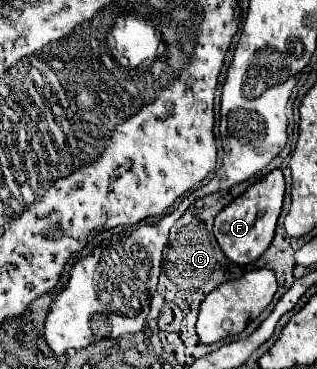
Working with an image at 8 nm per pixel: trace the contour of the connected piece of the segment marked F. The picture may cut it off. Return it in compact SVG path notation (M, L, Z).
M273 169L269 175L265 175L261 181L253 183L245 193L241 193L237 199L233 199L217 217L215 217L215 237L221 245L223 253L239 265L255 263L265 249L271 245L277 219L283 207L283 195L285 195L285 181L283 173L279 169Z

